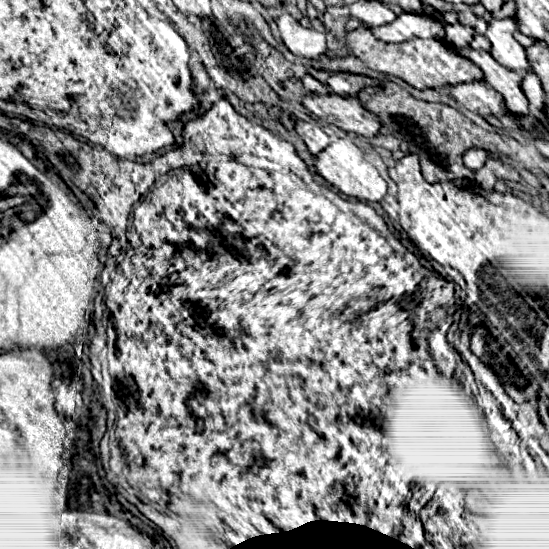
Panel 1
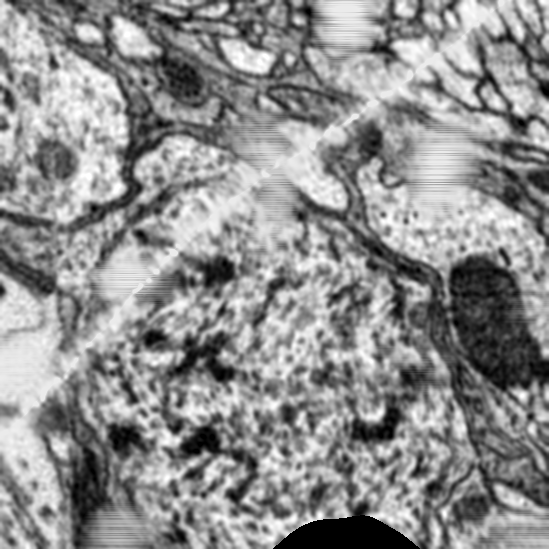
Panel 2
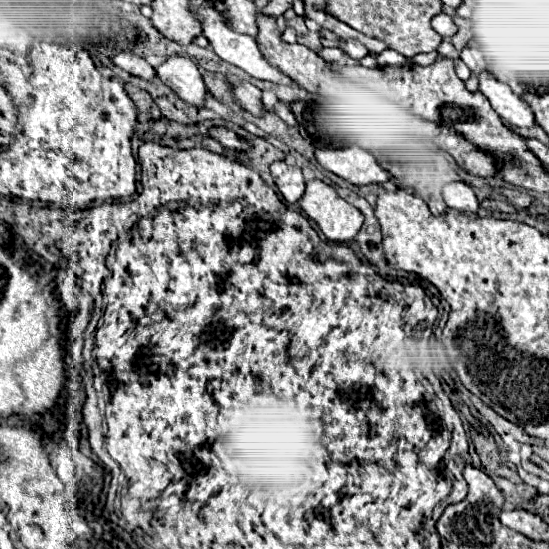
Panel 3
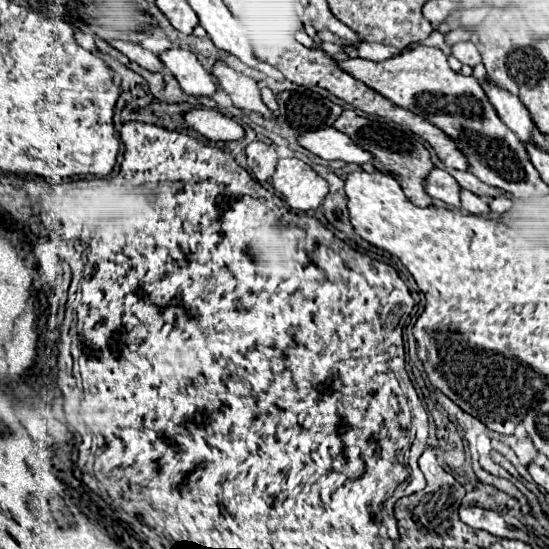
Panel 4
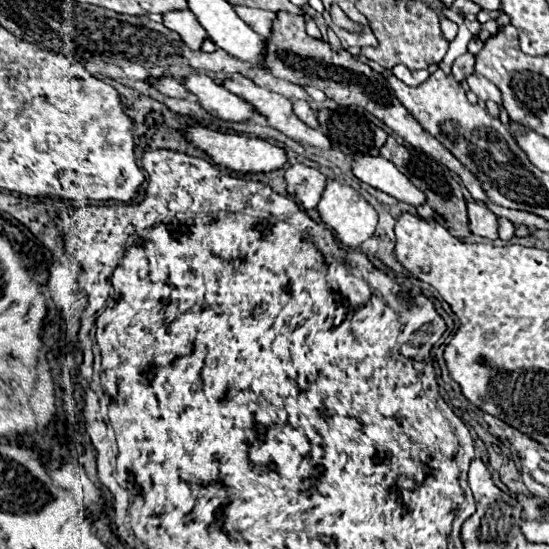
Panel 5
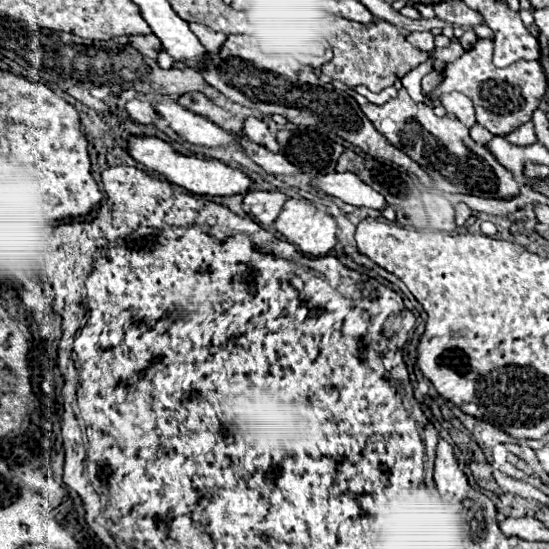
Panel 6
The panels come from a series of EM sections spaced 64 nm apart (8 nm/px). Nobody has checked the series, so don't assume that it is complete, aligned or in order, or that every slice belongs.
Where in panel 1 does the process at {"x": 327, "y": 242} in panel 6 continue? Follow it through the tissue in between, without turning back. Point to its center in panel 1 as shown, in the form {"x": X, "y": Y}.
{"x": 343, "y": 165}

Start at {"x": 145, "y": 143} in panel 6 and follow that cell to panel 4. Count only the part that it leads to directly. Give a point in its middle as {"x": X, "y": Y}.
{"x": 219, "y": 129}

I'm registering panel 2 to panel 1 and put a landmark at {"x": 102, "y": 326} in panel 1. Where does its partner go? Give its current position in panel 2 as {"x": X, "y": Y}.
{"x": 85, "y": 374}

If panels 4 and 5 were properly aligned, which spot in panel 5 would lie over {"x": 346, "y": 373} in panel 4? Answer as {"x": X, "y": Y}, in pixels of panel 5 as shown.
{"x": 373, "y": 399}

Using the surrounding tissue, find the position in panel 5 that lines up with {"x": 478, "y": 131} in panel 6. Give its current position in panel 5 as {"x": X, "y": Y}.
{"x": 515, "y": 128}

